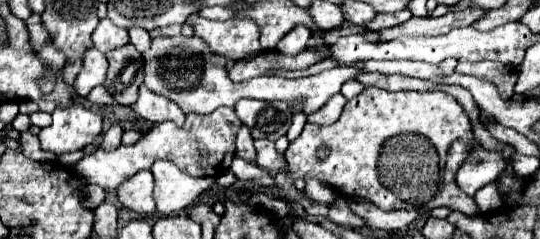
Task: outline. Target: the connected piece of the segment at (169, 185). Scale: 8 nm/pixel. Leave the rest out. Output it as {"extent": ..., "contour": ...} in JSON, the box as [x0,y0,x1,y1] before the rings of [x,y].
{"extent":[151,160,215,216],"contour":[[[157,160],[151,172],[155,176],[153,196],[157,202],[157,210],[163,216],[169,216],[173,212],[181,212],[193,206],[199,194],[209,190],[211,184],[215,182],[215,178],[209,178],[209,176],[203,176],[203,178],[189,176],[169,160]]]}

